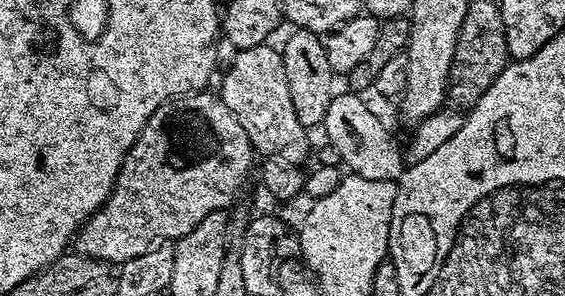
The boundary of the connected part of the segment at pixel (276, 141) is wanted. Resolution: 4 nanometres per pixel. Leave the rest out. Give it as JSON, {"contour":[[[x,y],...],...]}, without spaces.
{"contour":[[[270,43],[241,49],[234,53],[231,65],[223,76],[223,85],[217,88],[217,95],[233,110],[241,130],[249,138],[252,149],[260,152],[260,157],[276,156],[288,162],[302,165],[309,156],[313,143],[308,129],[297,122],[297,113],[293,111],[293,98],[289,98],[289,82],[285,82],[285,62],[278,47],[270,48]]]}

